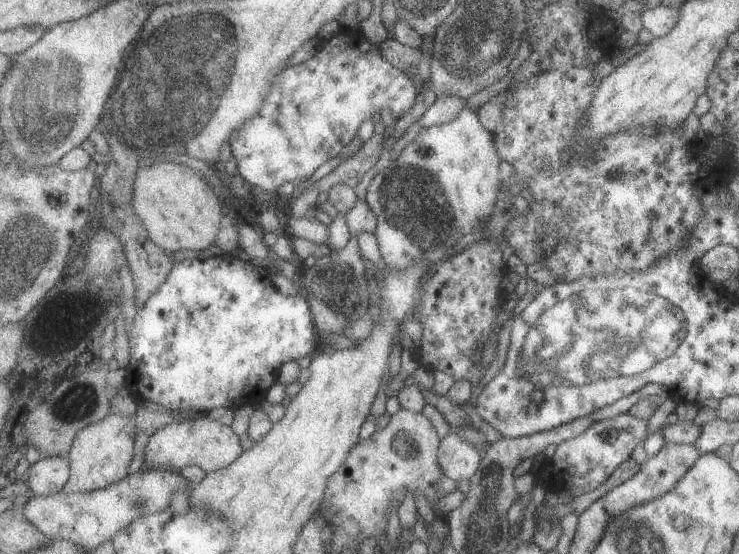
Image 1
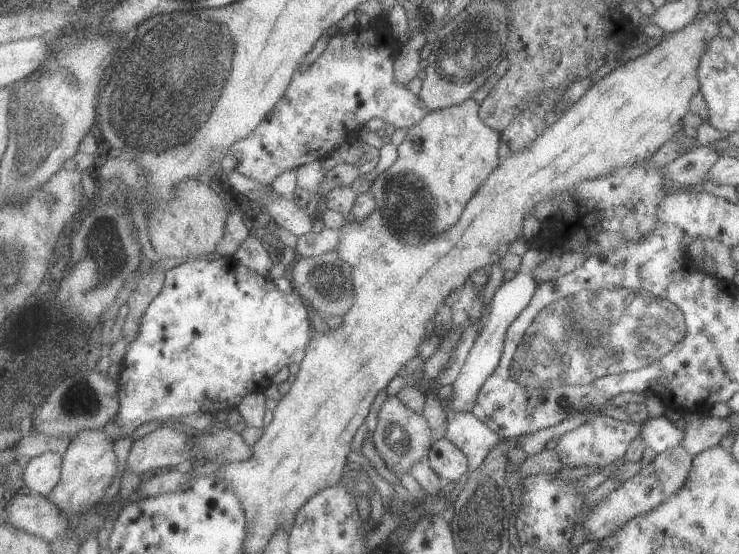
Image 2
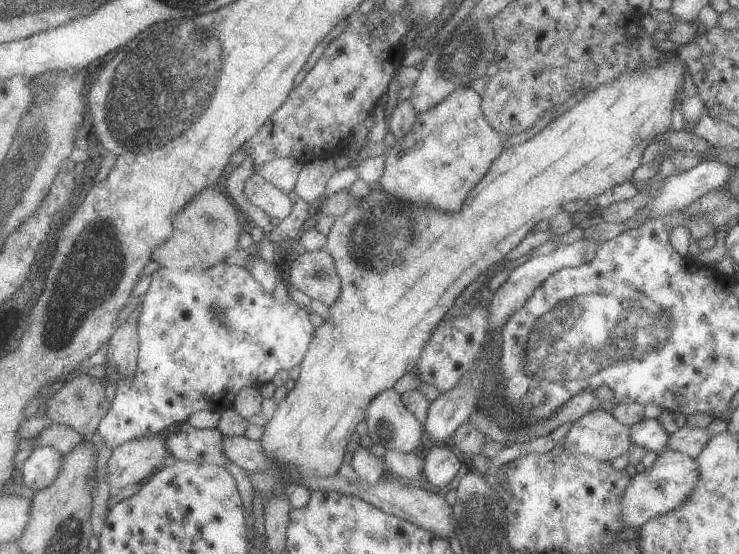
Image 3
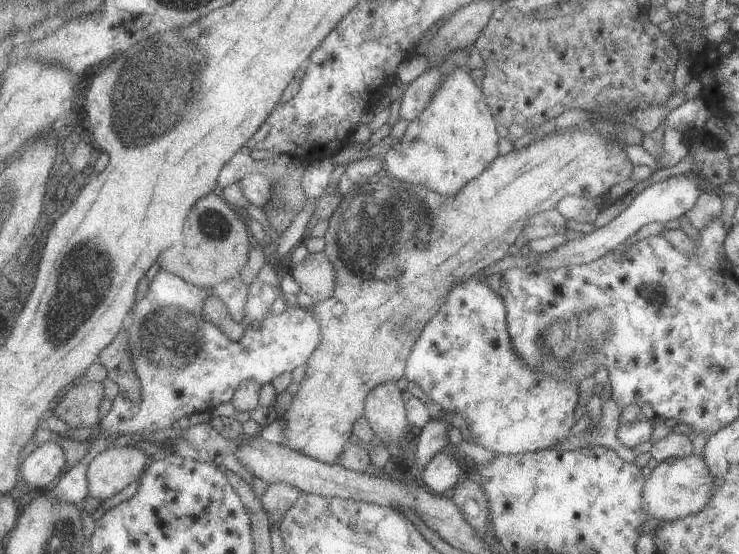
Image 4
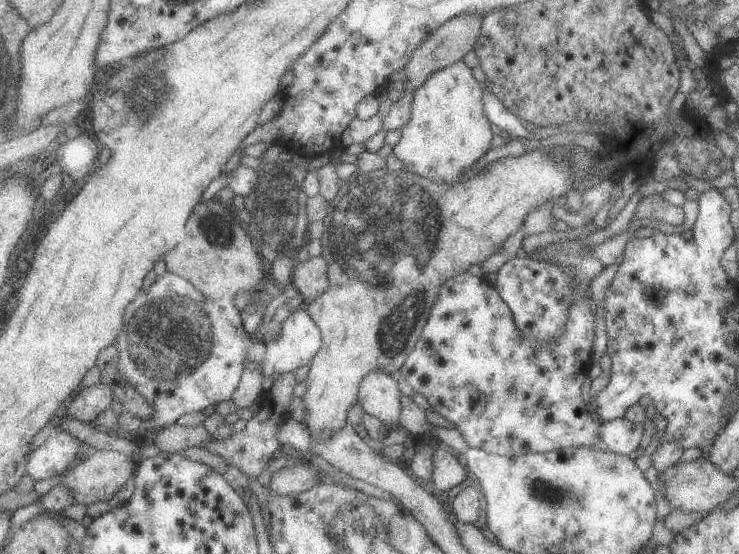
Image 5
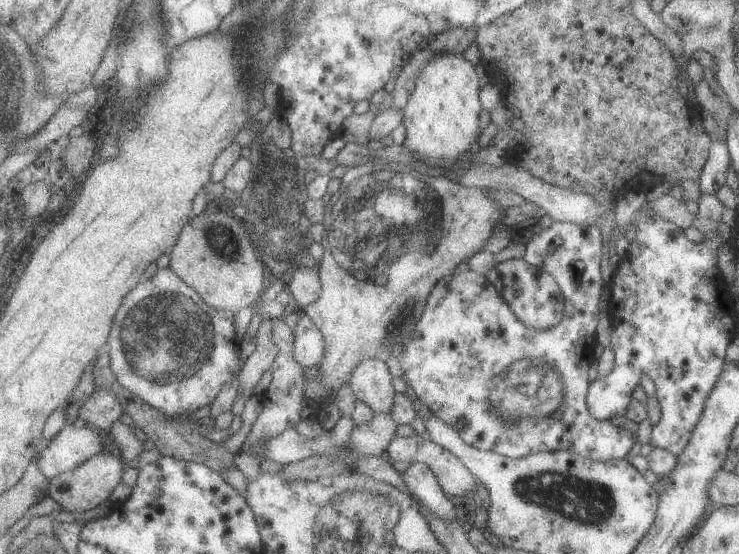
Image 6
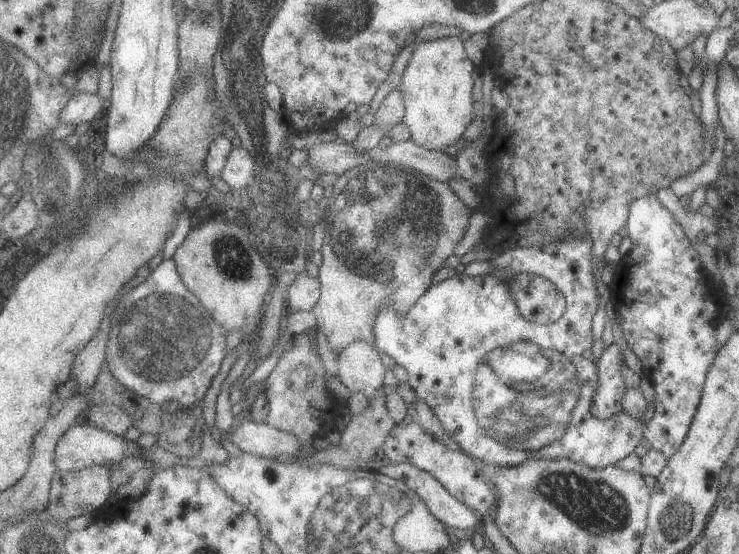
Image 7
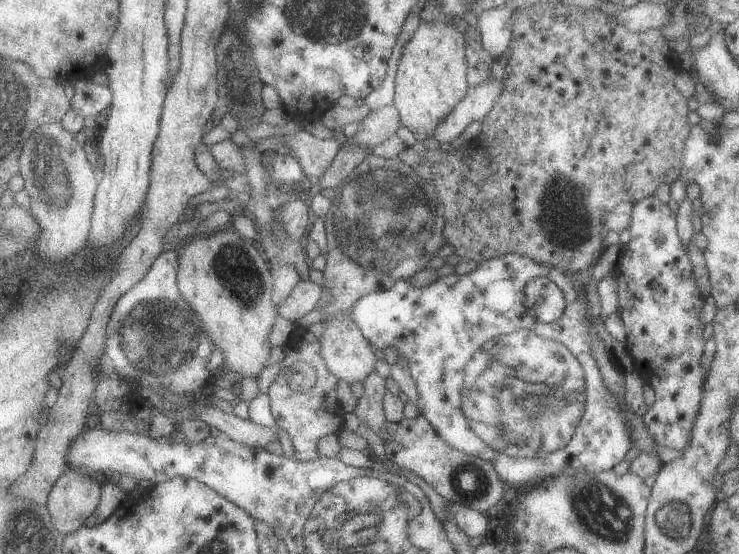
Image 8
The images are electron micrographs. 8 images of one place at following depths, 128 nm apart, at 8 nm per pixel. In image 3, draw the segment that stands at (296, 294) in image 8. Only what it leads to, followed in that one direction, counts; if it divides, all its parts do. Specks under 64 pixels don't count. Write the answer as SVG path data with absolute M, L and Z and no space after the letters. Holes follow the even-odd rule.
M327 248L305 251L302 255L298 255L297 260L291 266L287 281L290 289L296 289L306 298L318 300L329 308L333 308L343 294L342 278L337 272L335 258Z

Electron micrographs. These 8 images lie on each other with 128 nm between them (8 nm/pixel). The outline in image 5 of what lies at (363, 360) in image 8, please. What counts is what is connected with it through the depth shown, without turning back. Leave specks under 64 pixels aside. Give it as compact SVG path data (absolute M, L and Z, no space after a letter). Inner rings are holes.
M371 370L361 382L359 402L366 414L371 414L388 427L396 428L403 412L399 382L385 370Z

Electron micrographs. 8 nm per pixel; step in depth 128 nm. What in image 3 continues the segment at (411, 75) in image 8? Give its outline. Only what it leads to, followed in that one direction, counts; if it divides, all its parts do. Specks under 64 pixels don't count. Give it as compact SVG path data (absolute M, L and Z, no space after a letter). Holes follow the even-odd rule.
M459 86L439 106L419 113L411 132L397 139L387 152L386 171L380 185L387 194L396 199L422 207L439 206L447 212L459 212L471 191L485 178L495 159L501 156L505 136L491 126L483 108L483 97L471 86Z

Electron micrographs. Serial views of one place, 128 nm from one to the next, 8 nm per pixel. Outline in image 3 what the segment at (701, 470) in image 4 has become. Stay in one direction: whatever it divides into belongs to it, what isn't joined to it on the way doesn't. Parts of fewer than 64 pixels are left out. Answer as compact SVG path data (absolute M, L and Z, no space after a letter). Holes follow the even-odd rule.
M675 450L663 451L657 455L649 468L645 468L639 474L635 473L630 478L627 489L623 492L621 512L619 512L623 528L639 527L651 518L663 516L679 508L693 492L697 478L699 478L699 470L697 470L695 459L690 456Z

